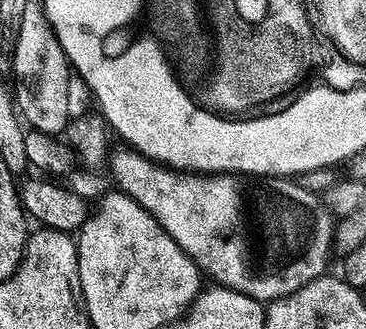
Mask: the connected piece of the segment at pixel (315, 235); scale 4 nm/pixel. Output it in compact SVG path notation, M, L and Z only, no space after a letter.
M122 145L119 146L119 151L116 150L109 156L108 159L108 168L110 167L110 175L115 179L117 190L123 191L125 195L128 197L132 197L132 201L136 201L139 205L144 208L147 213L150 214L151 217L156 220L160 224L164 230L168 233L168 237L172 237L172 241L176 241L176 245L180 245L180 249L184 249L184 253L188 256L188 258L195 263L198 267L199 272L203 276L206 275L210 278L210 281L213 281L219 287L227 287L228 289L232 289L236 293L244 293L248 297L252 297L253 299L257 299L259 301L273 301L276 299L283 299L284 297L288 297L292 293L296 293L296 289L300 289L304 285L308 285L313 279L320 279L323 275L327 274L328 267L326 267L326 262L329 259L332 259L332 248L334 245L334 229L336 226L335 220L332 218L329 211L327 211L326 207L322 204L321 198L317 194L312 192L308 192L306 189L302 189L300 184L297 181L291 181L286 177L254 177L250 178L245 175L239 175L237 173L199 173L196 171L175 171L173 167L167 167L164 163L155 163L153 159L149 159L146 155L142 155L139 151L135 151L131 149L129 146Z

